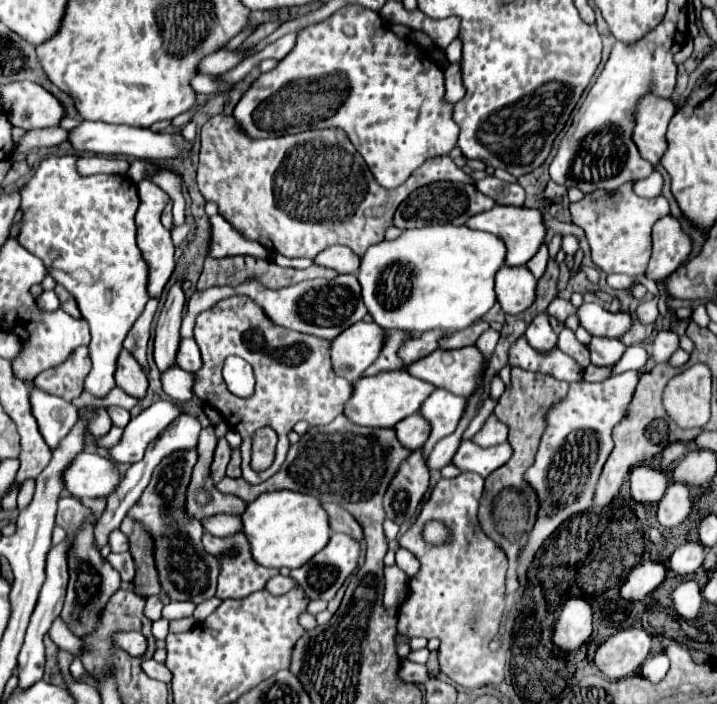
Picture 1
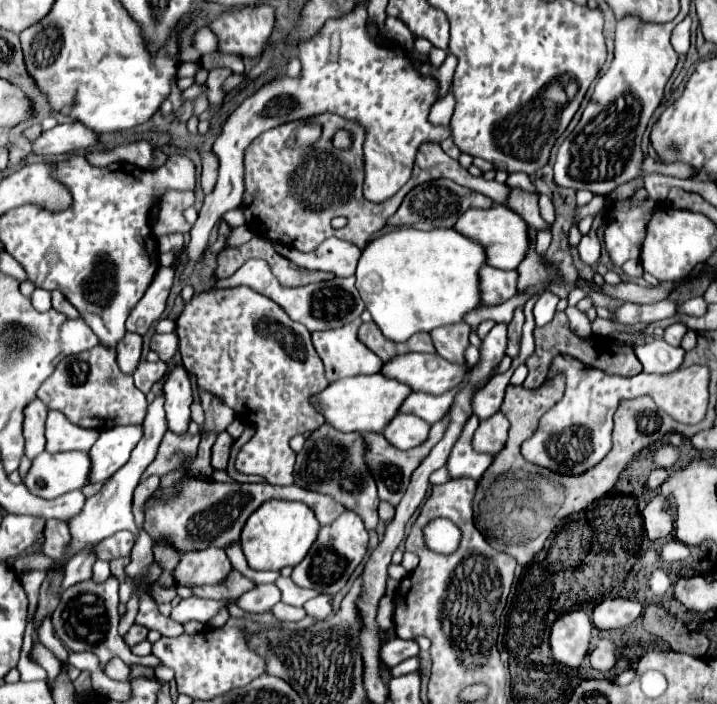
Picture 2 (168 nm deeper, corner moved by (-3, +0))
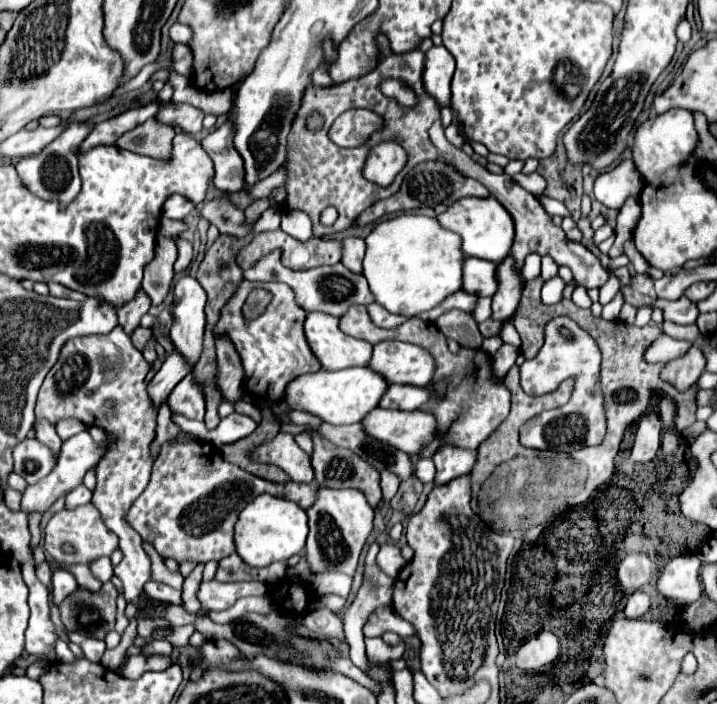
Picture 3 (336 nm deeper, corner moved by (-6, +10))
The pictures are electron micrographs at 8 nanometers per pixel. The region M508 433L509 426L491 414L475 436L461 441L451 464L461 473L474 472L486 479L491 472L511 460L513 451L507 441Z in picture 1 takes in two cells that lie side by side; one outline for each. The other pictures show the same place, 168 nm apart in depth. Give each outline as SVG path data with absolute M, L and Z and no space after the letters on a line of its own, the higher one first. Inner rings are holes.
M491 414L482 429L471 439L481 448L495 447L507 442L508 433L509 426L500 422L495 414Z
M466 439L461 441L451 464L454 464L461 473L474 472L486 479L491 472L500 469L511 460L512 452L512 446L508 441L503 445L481 448L474 444L472 439Z

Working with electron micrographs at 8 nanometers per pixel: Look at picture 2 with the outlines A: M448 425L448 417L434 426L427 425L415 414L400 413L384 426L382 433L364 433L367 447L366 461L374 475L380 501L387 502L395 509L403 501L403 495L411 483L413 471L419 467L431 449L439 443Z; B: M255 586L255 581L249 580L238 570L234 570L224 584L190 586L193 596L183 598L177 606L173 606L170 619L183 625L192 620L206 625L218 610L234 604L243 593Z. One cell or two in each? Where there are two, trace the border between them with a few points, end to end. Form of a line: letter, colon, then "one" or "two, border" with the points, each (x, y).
A: two, border (431, 426), (426, 438), (409, 449), (399, 449), (392, 445), (382, 433)
B: two, border (193, 595), (215, 600), (229, 598), (234, 600)

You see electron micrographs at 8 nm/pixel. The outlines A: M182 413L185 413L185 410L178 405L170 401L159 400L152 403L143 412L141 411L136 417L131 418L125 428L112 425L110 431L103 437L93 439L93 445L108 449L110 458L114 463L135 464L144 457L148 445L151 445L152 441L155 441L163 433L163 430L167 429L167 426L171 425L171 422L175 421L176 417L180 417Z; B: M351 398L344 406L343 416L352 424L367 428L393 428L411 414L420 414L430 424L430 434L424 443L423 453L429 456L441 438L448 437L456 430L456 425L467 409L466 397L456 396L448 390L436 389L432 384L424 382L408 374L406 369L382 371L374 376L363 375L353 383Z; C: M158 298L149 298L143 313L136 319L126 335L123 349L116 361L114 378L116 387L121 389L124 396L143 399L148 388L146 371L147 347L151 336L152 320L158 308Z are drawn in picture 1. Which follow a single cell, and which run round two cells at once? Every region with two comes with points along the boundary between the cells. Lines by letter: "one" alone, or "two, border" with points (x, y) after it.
A: two, border (123, 428), (119, 440), (107, 448)
B: two, border (437, 389), (423, 401), (417, 412)
C: two, border (123, 349), (127, 349), (145, 371)

